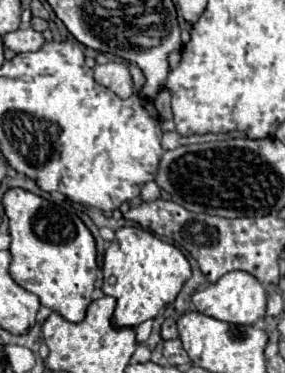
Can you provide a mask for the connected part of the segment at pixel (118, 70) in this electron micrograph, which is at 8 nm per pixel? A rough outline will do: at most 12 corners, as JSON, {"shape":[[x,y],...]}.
{"shape":[[126,63],[94,67],[94,79],[122,99],[134,93]]}

